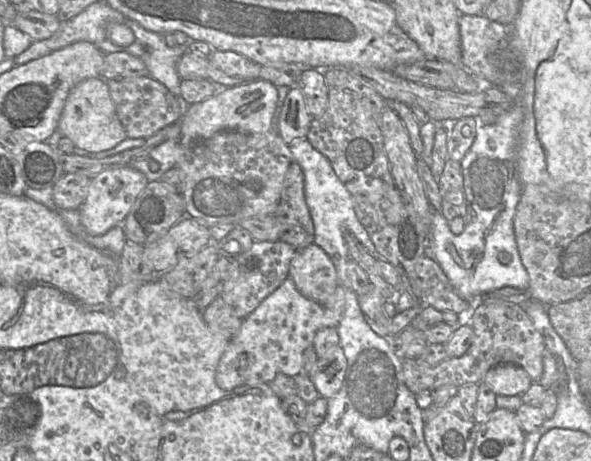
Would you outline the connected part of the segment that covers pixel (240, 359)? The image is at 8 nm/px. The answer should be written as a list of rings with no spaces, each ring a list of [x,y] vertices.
[[[291,277],[269,294],[246,318],[238,332],[229,338],[215,374],[216,384],[233,390],[245,384],[270,383],[278,374],[295,376],[303,370],[303,353],[313,345],[315,334],[325,327],[337,327],[345,309],[345,291],[339,284],[324,303],[302,295]]]

